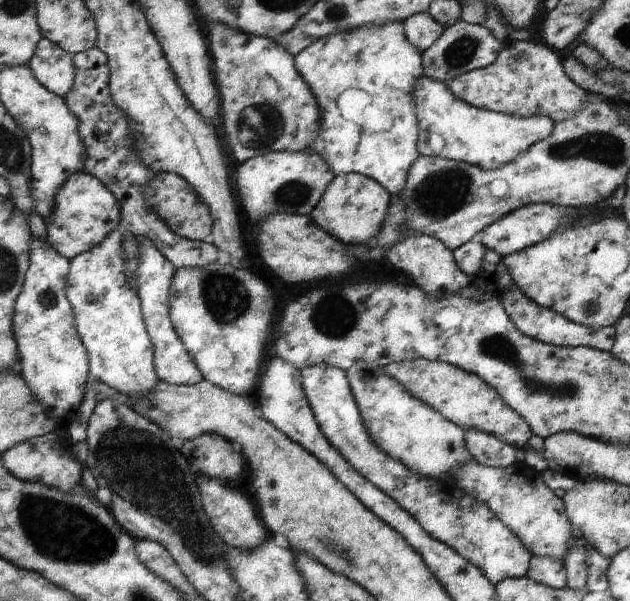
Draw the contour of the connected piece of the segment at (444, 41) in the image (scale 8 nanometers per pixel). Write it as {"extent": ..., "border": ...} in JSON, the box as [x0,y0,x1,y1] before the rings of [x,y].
{"extent":[422,20,502,82],"border":[[[457,20],[447,26],[441,35],[427,49],[422,51],[423,74],[435,81],[443,82],[465,72],[487,67],[495,61],[496,53],[502,46],[485,27]]]}

